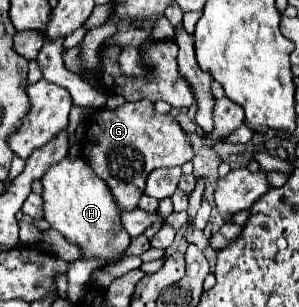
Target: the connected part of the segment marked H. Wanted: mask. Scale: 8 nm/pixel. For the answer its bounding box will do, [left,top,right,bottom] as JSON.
[43,157,131,261]

